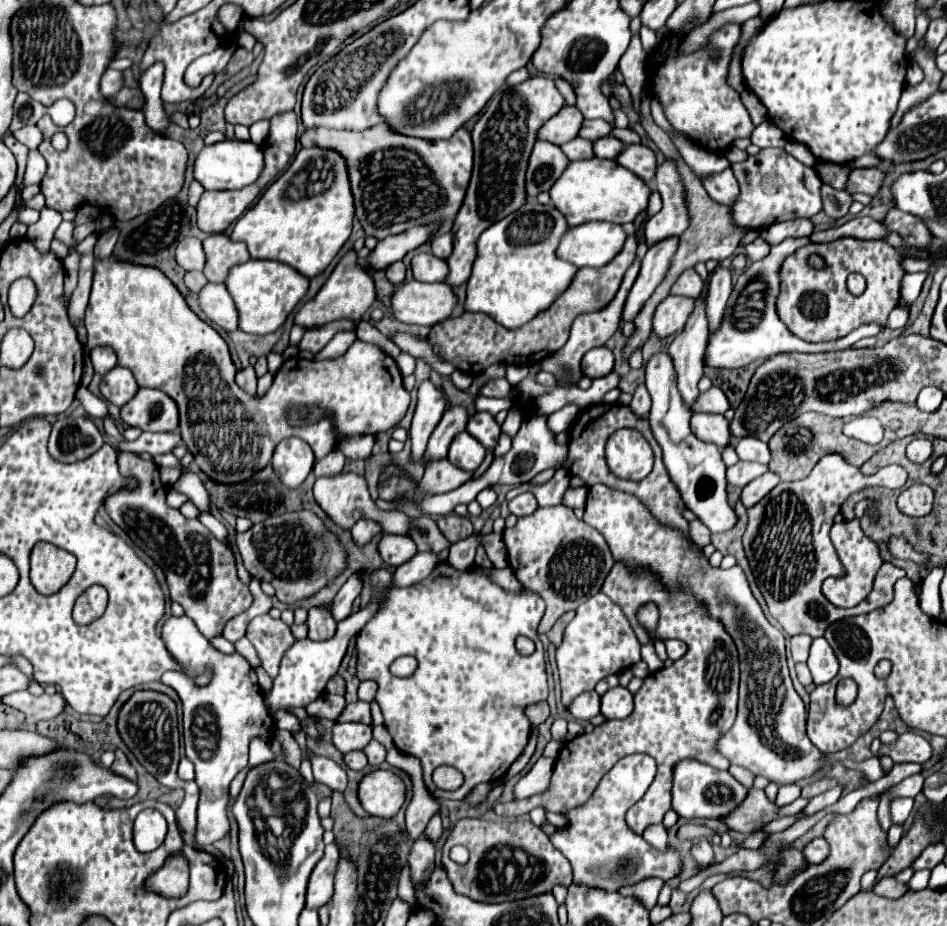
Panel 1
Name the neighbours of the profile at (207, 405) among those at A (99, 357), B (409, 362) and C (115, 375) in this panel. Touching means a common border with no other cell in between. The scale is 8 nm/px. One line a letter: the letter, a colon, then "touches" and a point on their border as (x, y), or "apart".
A: touches (107, 346)
B: touches (398, 368)
C: touches (131, 372)

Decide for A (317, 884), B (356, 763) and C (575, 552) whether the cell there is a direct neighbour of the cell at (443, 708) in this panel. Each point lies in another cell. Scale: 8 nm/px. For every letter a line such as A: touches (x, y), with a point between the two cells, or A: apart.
A: apart
B: apart
C: touches (544, 605)

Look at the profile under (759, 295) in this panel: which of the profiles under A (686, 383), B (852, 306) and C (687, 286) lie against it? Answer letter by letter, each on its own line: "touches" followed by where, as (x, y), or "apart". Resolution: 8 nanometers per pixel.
A: touches (705, 349)
B: touches (787, 326)
C: apart

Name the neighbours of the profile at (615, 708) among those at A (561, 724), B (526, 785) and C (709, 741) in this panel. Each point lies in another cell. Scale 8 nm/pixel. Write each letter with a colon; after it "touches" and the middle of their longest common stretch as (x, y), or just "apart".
A: apart
B: apart
C: touches (626, 716)

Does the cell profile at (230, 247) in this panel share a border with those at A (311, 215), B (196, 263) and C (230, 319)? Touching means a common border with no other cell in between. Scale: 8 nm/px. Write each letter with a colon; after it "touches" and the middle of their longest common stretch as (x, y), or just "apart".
A: touches (243, 242)
B: touches (204, 254)
C: touches (215, 282)

